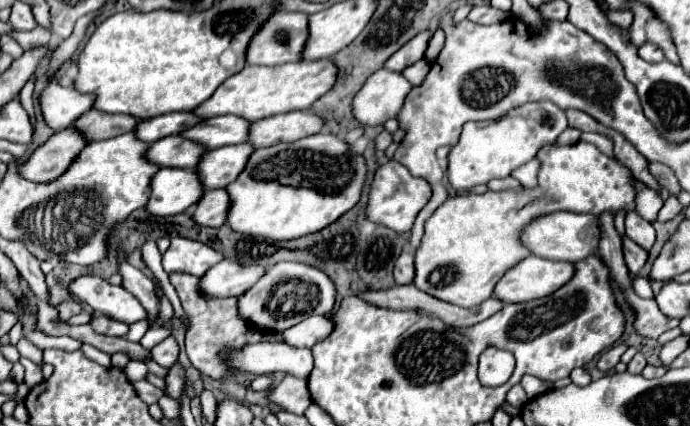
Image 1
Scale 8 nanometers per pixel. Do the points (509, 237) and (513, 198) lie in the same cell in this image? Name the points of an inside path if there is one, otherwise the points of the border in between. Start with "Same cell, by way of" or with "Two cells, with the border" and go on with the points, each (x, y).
Same cell, by way of (499, 219)

